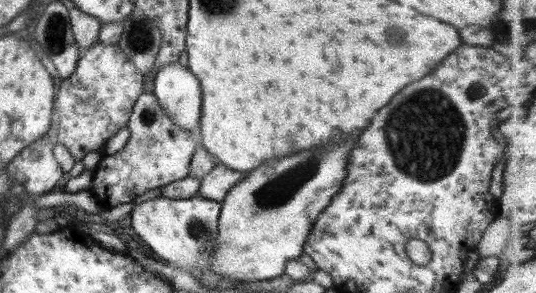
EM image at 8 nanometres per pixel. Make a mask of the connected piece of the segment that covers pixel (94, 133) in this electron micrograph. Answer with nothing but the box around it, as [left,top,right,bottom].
[55,42,145,162]

